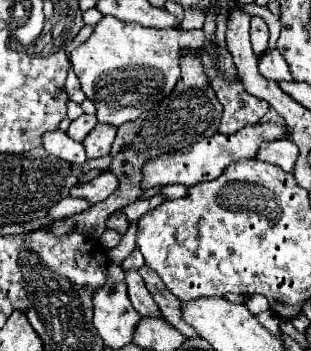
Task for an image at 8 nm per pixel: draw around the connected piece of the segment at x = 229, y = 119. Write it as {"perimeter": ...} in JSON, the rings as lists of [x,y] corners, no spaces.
{"perimeter":[[[218,47],[218,49],[216,49],[216,59],[210,57],[210,55],[204,51],[204,53],[202,53],[202,65],[204,65],[204,71],[206,71],[208,79],[212,81],[210,87],[214,89],[214,93],[216,93],[222,109],[224,109],[224,111],[222,111],[222,121],[220,121],[220,127],[218,127],[220,133],[224,133],[224,135],[236,133],[238,129],[242,129],[242,127],[246,127],[246,125],[258,123],[258,121],[266,115],[266,111],[270,109],[270,105],[268,105],[266,101],[262,101],[262,99],[252,97],[250,93],[246,93],[246,91],[240,87],[240,79],[238,79],[238,73],[236,73],[236,67],[234,67],[234,63],[232,63],[232,57],[230,57],[228,49]]]}

